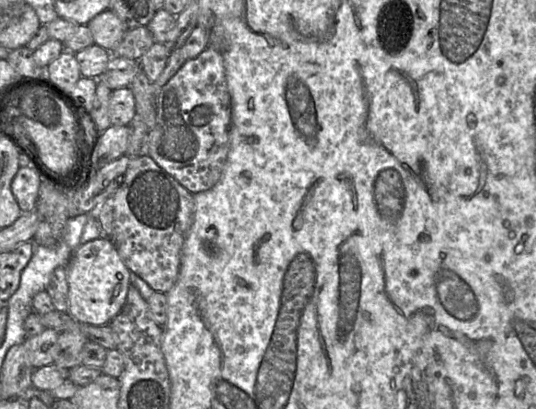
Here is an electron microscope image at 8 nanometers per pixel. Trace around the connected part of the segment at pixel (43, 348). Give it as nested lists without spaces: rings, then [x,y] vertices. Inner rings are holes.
[[[45,328],[39,335],[24,339],[22,344],[34,369],[54,364],[59,351],[59,334],[54,329]]]

